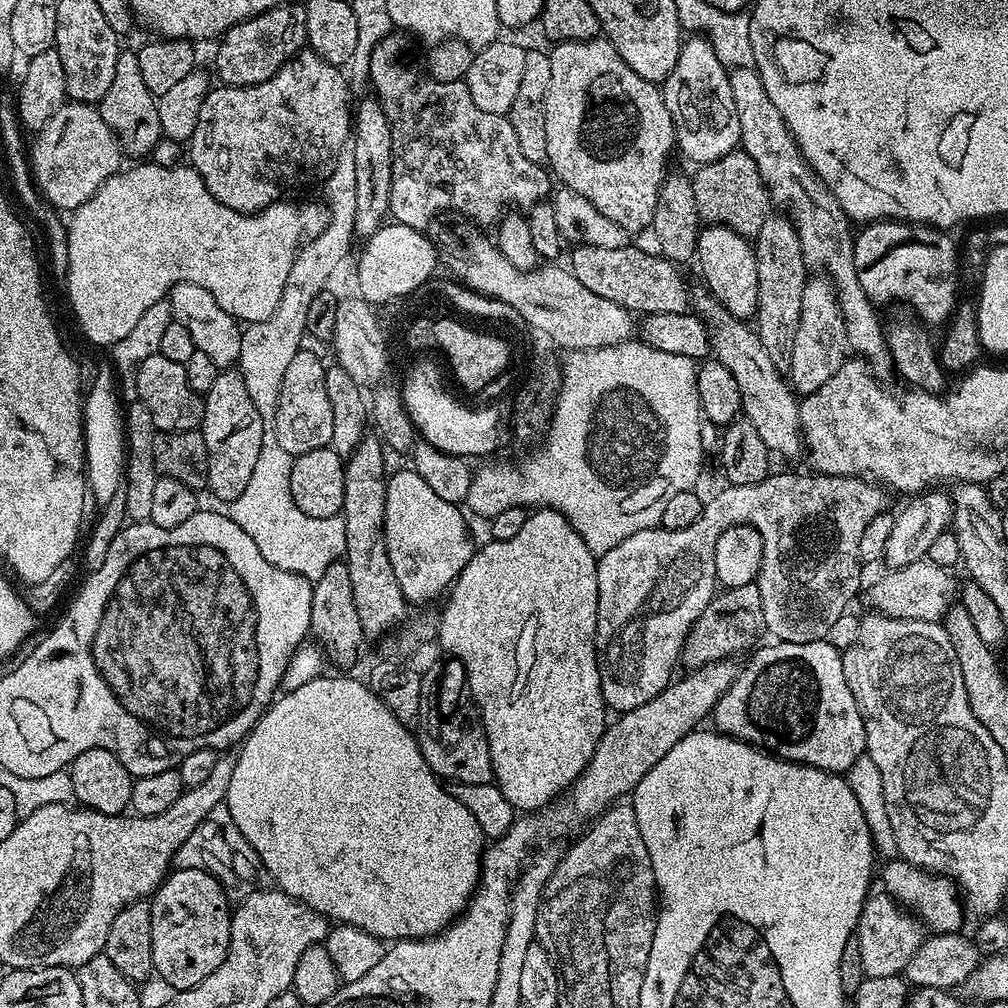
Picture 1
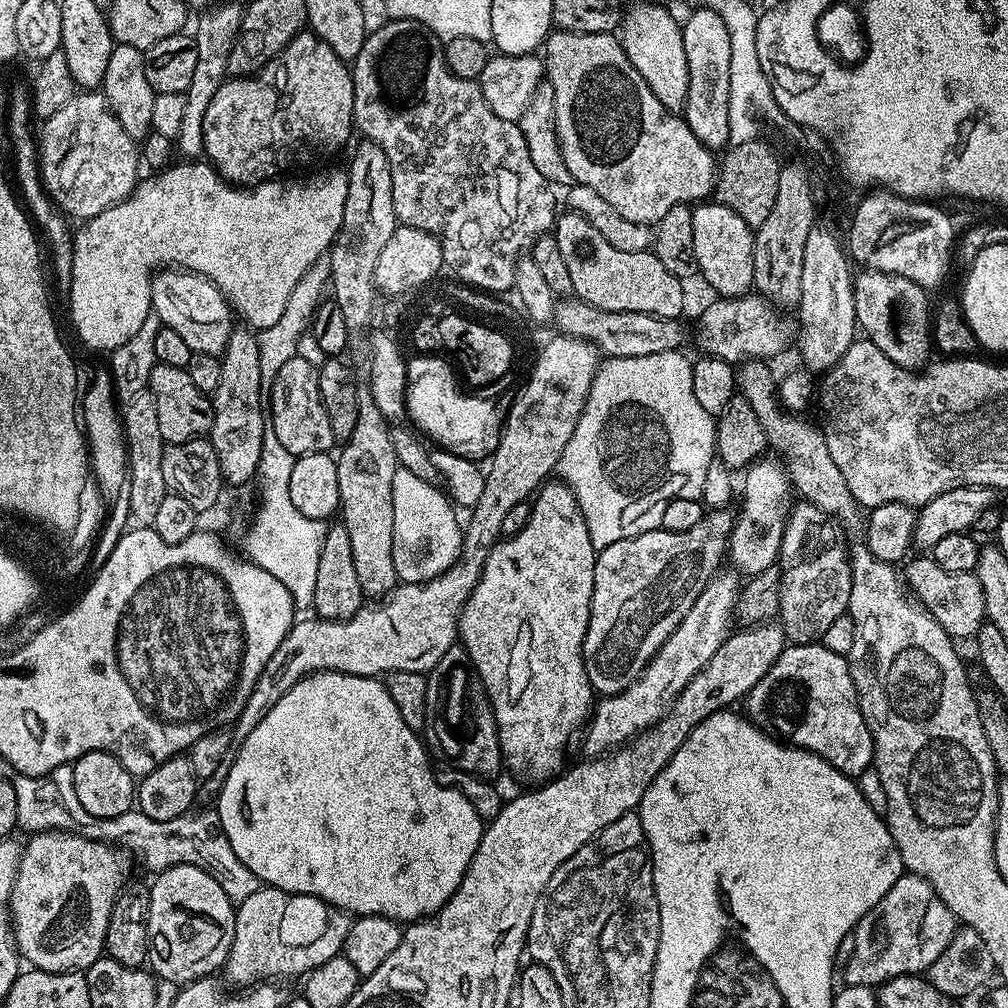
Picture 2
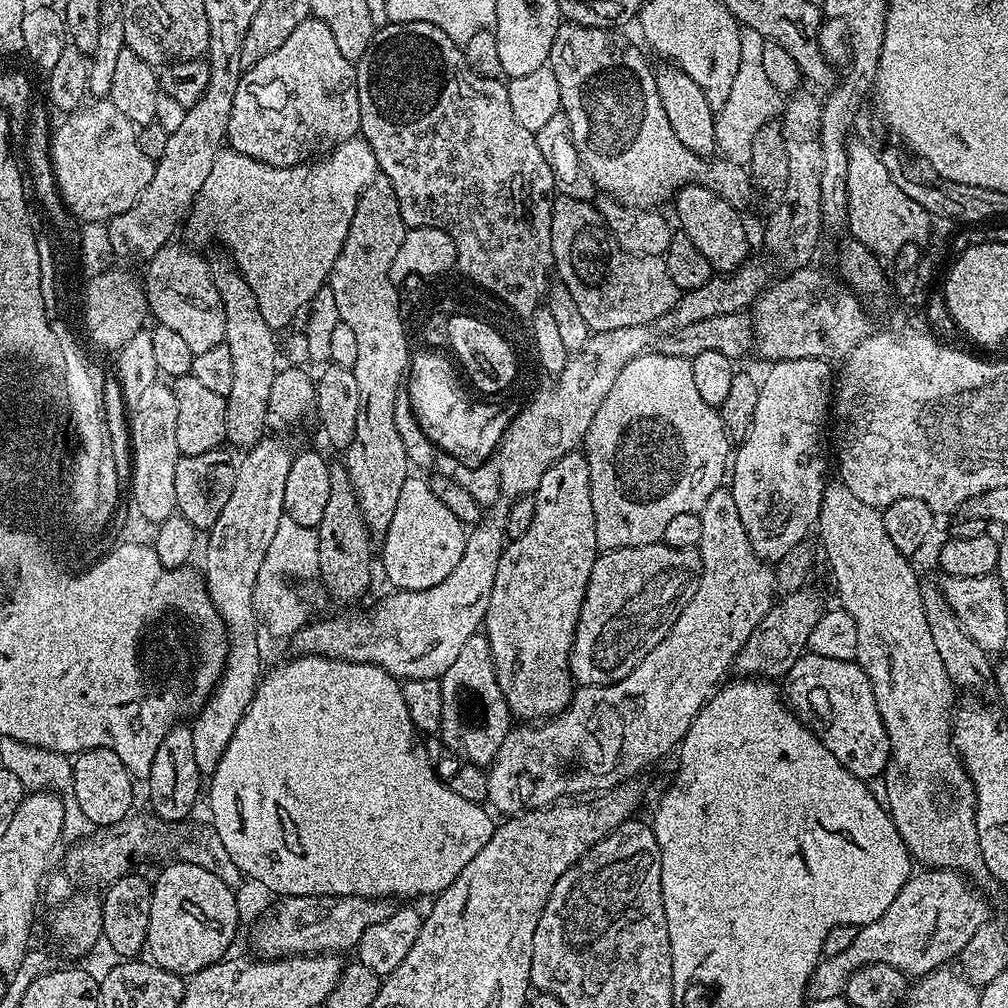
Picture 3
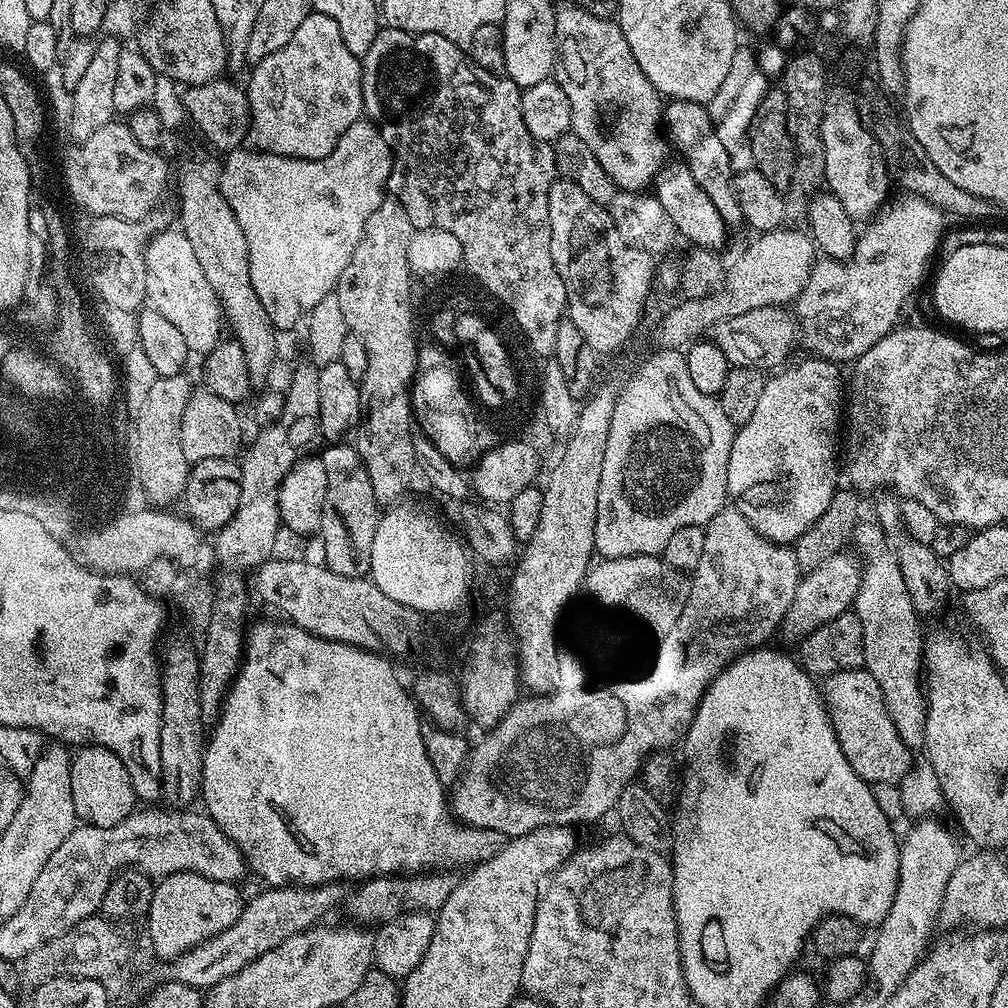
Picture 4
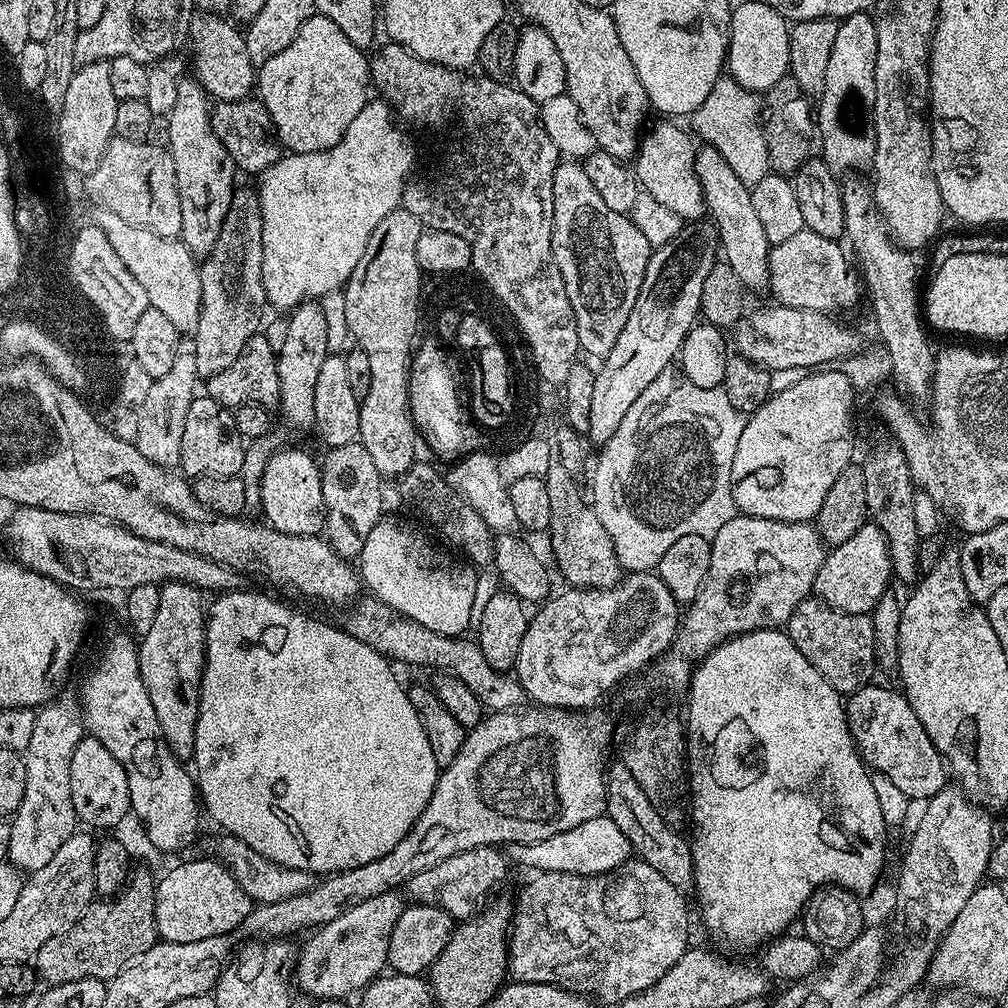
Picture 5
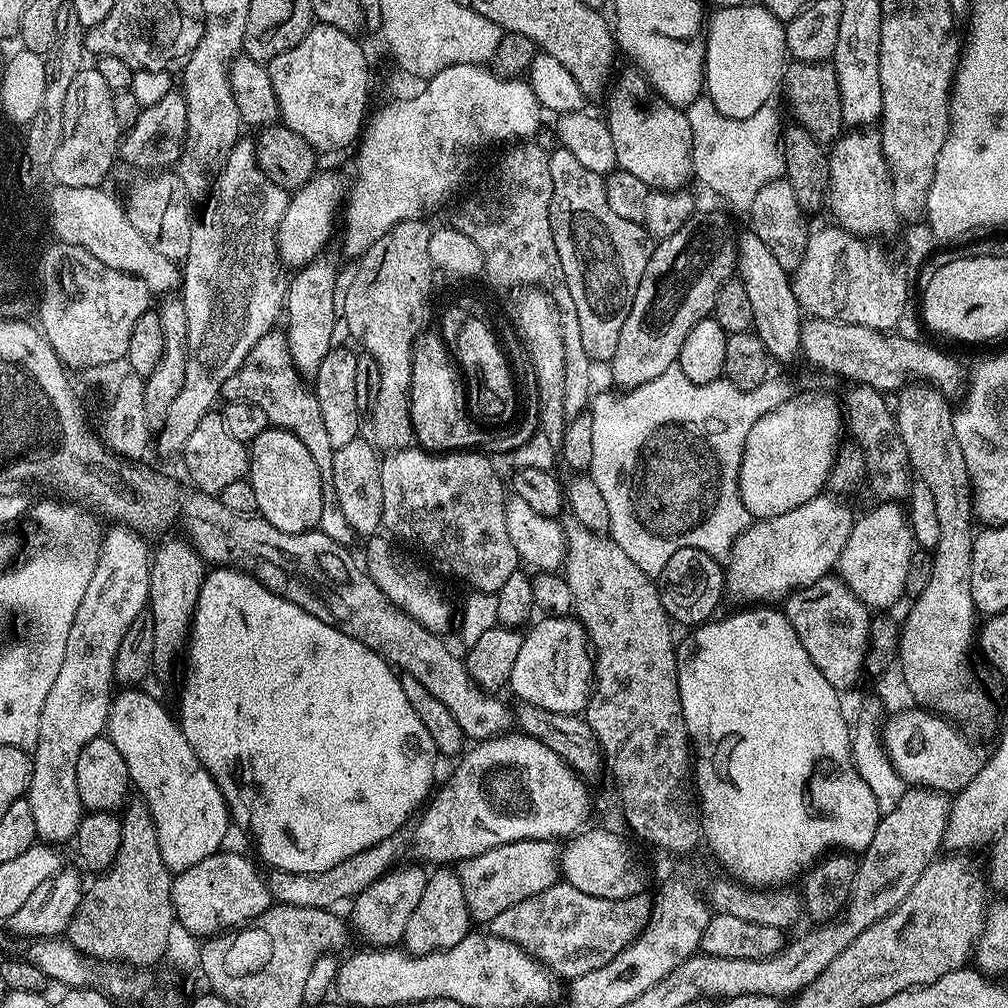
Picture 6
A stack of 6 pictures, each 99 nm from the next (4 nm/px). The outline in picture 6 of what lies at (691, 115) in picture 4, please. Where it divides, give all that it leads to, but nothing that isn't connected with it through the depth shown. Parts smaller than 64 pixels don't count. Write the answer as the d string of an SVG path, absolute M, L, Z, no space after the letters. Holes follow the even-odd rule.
M752 230L740 232L736 245L736 272L742 286L746 286L746 295L750 297L752 328L758 339L766 346L769 357L780 360L792 360L801 355L800 329L802 313L798 298L794 298L792 278L789 269L778 266L778 258L770 254L770 246L762 242Z

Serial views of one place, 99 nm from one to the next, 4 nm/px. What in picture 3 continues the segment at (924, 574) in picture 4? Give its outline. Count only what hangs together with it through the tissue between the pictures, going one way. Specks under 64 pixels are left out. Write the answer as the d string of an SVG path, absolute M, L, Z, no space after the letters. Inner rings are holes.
M921 583L920 593L922 594L922 606L926 610L926 626L930 626L934 646L946 666L946 674L952 680L953 685L961 693L972 692L968 694L975 694L988 702L995 701L997 699L996 670L993 657L984 652L982 646L978 646L974 638L970 638L970 634L966 634L963 622L958 618L958 614L954 614L954 610L950 610L950 602L946 602L939 586L935 583Z

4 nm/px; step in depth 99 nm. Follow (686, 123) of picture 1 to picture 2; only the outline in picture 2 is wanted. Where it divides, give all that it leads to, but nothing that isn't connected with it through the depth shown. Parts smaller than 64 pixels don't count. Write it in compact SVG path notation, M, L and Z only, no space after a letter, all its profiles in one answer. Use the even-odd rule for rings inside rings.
M701 6L697 12L690 13L682 27L686 62L690 70L690 90L682 115L690 130L694 130L694 134L707 148L720 150L728 144L730 34L726 30L726 22L722 22L720 15L707 6Z

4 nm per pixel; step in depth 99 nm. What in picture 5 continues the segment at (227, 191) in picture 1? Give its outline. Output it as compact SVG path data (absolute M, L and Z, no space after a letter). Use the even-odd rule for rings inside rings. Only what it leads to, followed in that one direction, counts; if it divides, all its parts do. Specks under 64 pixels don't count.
M319 14L311 16L302 22L298 38L294 38L294 42L290 42L282 54L274 54L270 62L259 65L258 99L270 114L277 140L289 153L325 152L330 150L330 146L338 146L350 122L358 118L358 110L362 110L362 106L370 99L369 57L358 46L354 46L346 34L342 34L342 30L338 30L330 18Z

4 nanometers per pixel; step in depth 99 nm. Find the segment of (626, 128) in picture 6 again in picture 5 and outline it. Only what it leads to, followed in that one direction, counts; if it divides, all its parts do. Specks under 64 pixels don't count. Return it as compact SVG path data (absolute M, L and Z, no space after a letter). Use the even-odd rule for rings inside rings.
M668 118L661 119L661 121L661 124L654 125L652 129L649 127L643 133L640 146L634 157L634 171L637 181L641 189L650 194L650 198L658 198L658 202L662 202L662 206L667 206L668 209L674 210L674 214L678 214L678 218L682 222L703 220L706 216L706 209L704 206L702 186L698 182L698 174L696 173L697 145L692 145L693 137L687 131L684 133L676 125L679 123L673 122Z

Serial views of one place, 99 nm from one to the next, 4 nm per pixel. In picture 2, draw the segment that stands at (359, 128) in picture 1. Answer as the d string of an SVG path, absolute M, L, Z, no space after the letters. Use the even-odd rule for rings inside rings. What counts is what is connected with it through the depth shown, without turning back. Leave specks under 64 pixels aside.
M360 142L352 156L352 165L347 165L346 171L346 210L342 214L340 233L330 249L330 292L346 318L346 326L352 324L359 327L368 318L372 298L372 263L382 254L386 242L390 242L390 234L394 234L398 221L394 214L390 162L379 146Z

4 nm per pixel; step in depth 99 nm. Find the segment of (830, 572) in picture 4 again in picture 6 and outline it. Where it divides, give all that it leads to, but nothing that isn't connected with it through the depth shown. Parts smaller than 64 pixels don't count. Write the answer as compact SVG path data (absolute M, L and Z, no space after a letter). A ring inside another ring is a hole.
M880 502L875 505L864 517L857 519L852 526L852 533L840 555L838 565L839 579L856 595L870 610L888 608L896 604L904 596L906 586L906 570L910 567L910 558L914 551L912 527L908 525L905 509L896 502Z

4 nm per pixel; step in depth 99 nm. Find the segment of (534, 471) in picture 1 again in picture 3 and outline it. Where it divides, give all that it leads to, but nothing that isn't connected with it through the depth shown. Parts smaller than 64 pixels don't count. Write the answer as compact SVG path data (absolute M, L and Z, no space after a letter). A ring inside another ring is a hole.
M655 350L635 356L622 366L614 390L610 390L606 402L598 406L598 414L594 414L594 422L590 422L590 430L582 441L590 472L597 549L661 543L670 518L678 514L700 513L710 494L725 483L730 468L730 433L724 427L719 411L702 402L694 386L691 365L691 360L674 358Z

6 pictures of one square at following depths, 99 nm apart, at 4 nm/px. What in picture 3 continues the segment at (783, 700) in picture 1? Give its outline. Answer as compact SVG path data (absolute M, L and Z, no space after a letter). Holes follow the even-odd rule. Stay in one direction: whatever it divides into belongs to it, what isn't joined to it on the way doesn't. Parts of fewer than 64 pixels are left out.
M805 654L798 662L794 662L788 675L783 677L782 695L796 717L808 725L808 729L822 741L826 750L830 750L830 754L834 754L834 758L838 758L838 762L842 762L842 766L846 766L846 770L850 770L850 774L867 782L883 773L892 758L890 738L878 714L878 702L874 702L874 690L870 686L870 678L859 664L851 660L835 660Z

